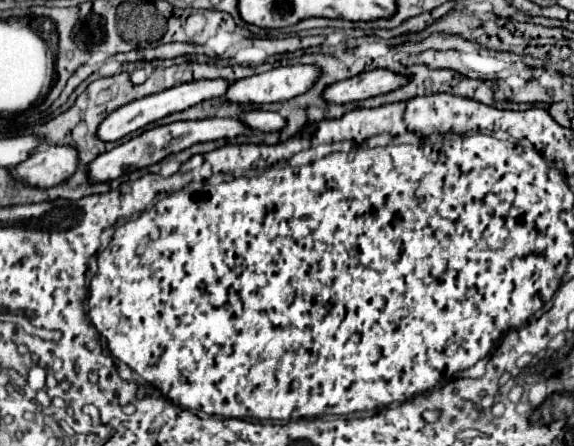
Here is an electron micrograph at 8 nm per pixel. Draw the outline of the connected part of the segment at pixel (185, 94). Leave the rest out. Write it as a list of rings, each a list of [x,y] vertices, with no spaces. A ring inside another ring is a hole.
[[[216,79],[216,81],[194,81],[194,83],[184,83],[184,85],[178,85],[178,87],[172,87],[172,89],[166,89],[166,91],[160,91],[160,93],[154,93],[154,95],[148,95],[148,97],[142,97],[142,99],[136,99],[132,103],[126,103],[122,105],[120,109],[112,111],[100,125],[98,125],[98,139],[100,141],[118,141],[122,139],[124,135],[128,133],[134,133],[142,127],[146,127],[148,123],[154,123],[170,113],[176,113],[176,111],[184,111],[204,99],[214,99],[214,97],[222,97],[226,93],[226,87],[230,83],[224,81],[224,79]]]

